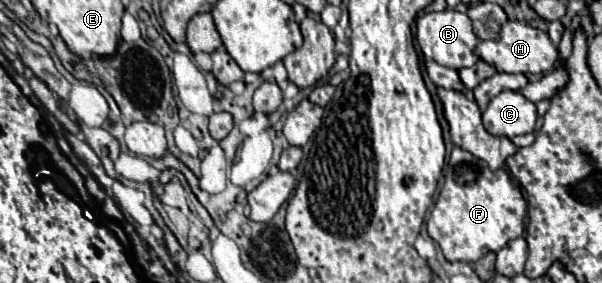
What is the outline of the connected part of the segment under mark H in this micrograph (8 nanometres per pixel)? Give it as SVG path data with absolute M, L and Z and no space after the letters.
M507 21L499 29L499 39L487 39L479 41L475 47L475 55L495 67L499 73L525 73L525 75L541 75L555 67L557 61L557 49L551 43L549 35L519 21Z

